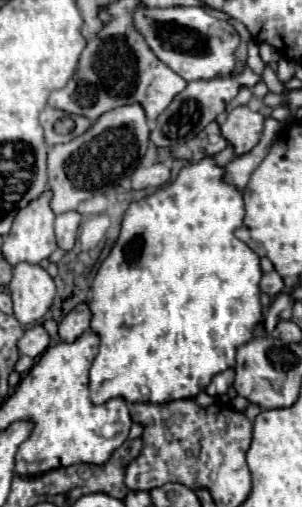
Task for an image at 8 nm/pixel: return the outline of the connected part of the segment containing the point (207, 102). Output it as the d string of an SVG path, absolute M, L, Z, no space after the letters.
M246 68L242 74L238 76L222 76L222 78L212 78L212 80L194 80L188 82L186 90L182 90L182 94L178 94L170 106L158 116L152 132L150 132L150 142L156 148L174 148L180 146L182 142L194 138L196 134L200 134L210 122L214 122L226 108L226 100L232 100L238 90L242 86L246 88L254 88L258 82L262 82L262 78L258 74L254 74L250 68Z

